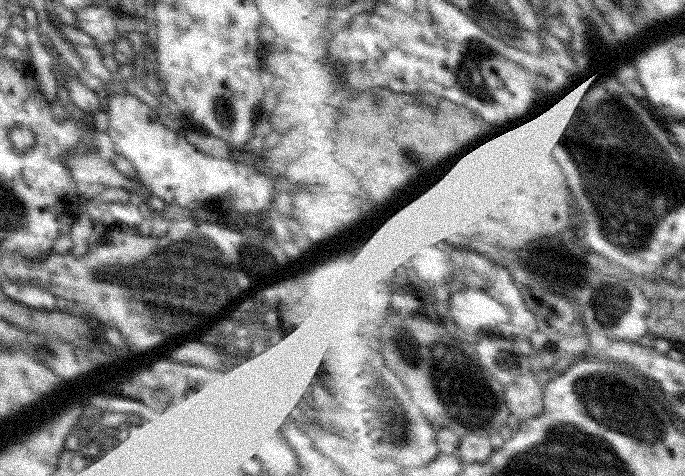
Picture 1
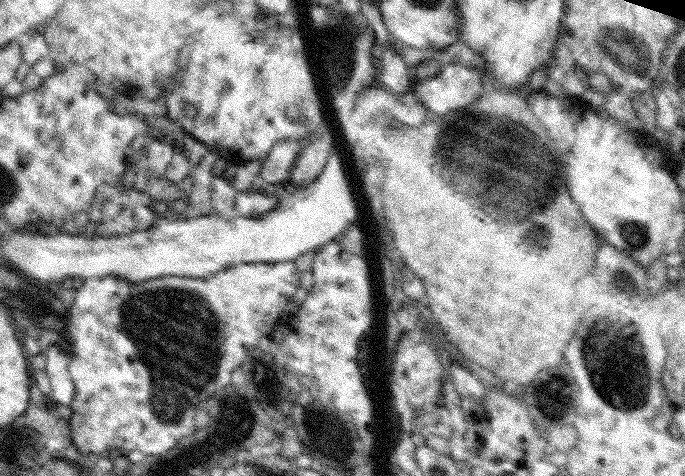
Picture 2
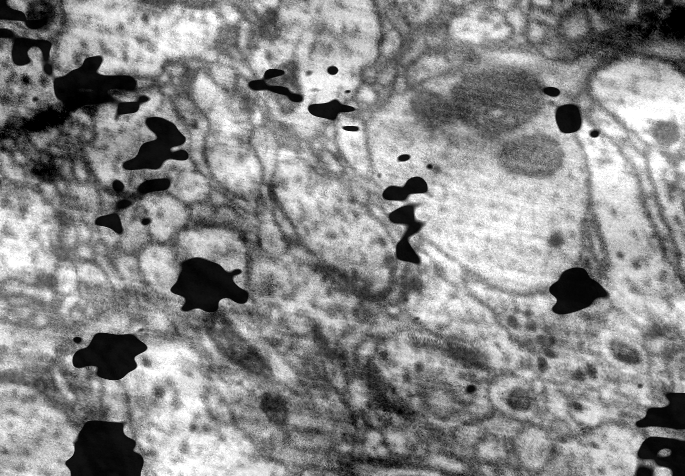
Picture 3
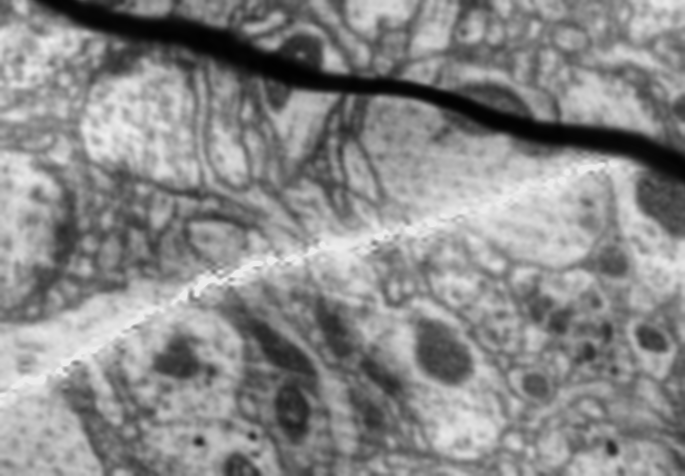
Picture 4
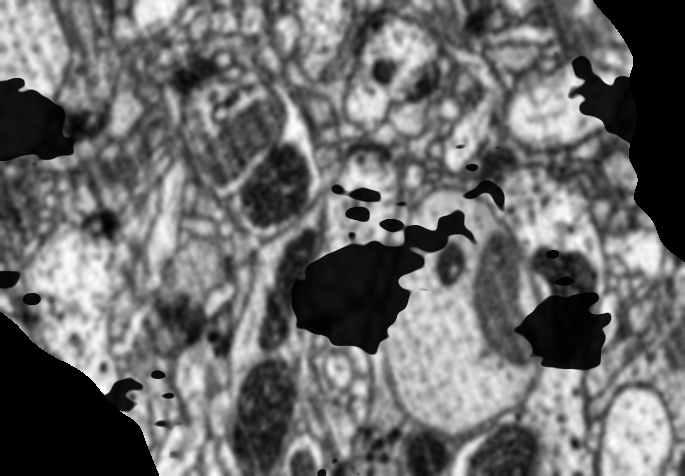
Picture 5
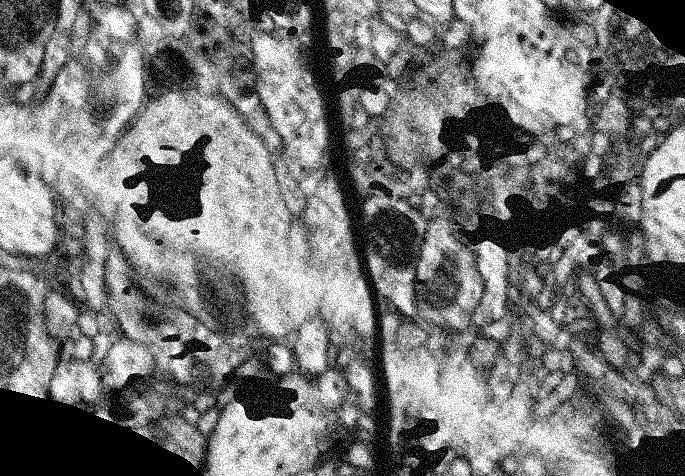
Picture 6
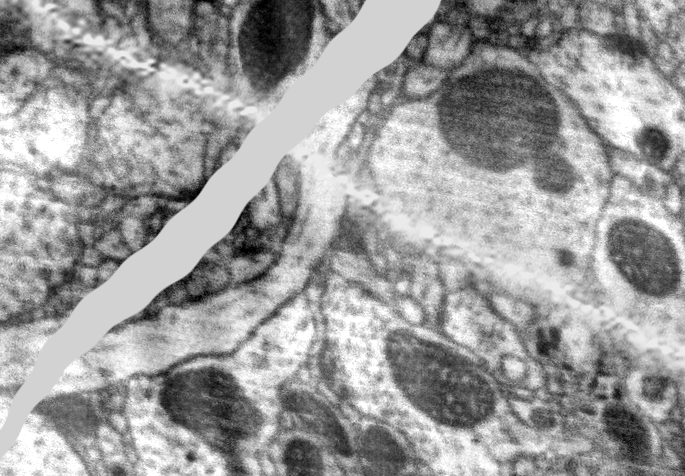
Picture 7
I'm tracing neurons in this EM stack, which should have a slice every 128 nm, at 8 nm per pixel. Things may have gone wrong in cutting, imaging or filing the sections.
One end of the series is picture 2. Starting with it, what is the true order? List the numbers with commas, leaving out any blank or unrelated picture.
2, 7, 4, 3, 6, 5, 1

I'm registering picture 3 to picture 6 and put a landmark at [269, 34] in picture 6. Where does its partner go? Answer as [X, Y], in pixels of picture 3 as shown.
[516, 361]

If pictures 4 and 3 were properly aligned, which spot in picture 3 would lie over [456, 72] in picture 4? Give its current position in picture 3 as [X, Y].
[475, 49]

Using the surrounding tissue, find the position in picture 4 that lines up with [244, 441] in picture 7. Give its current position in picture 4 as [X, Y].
[233, 401]

